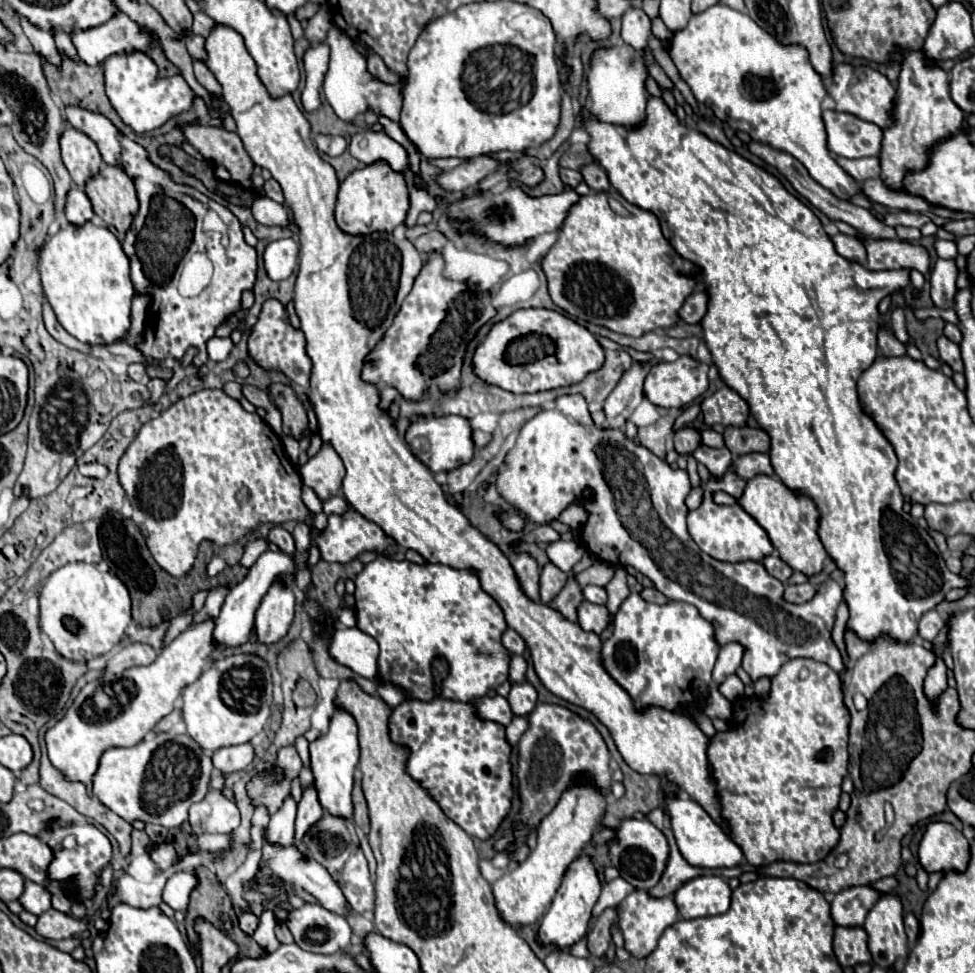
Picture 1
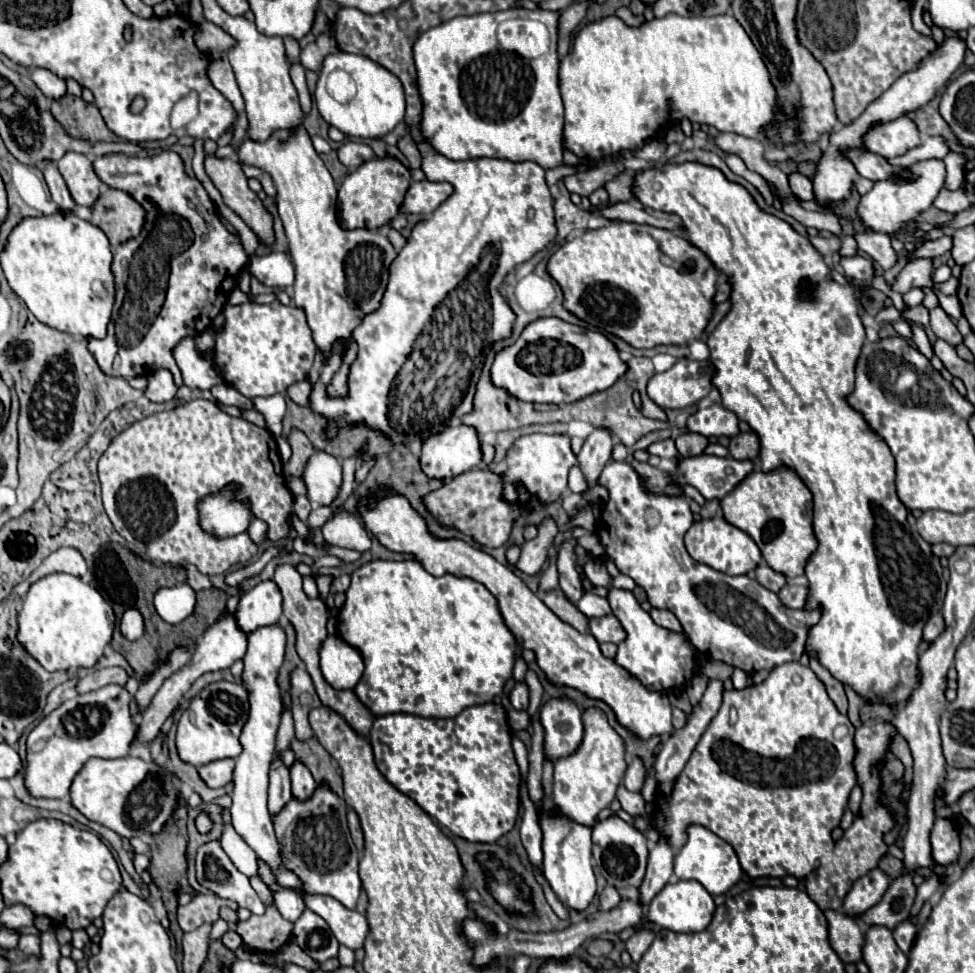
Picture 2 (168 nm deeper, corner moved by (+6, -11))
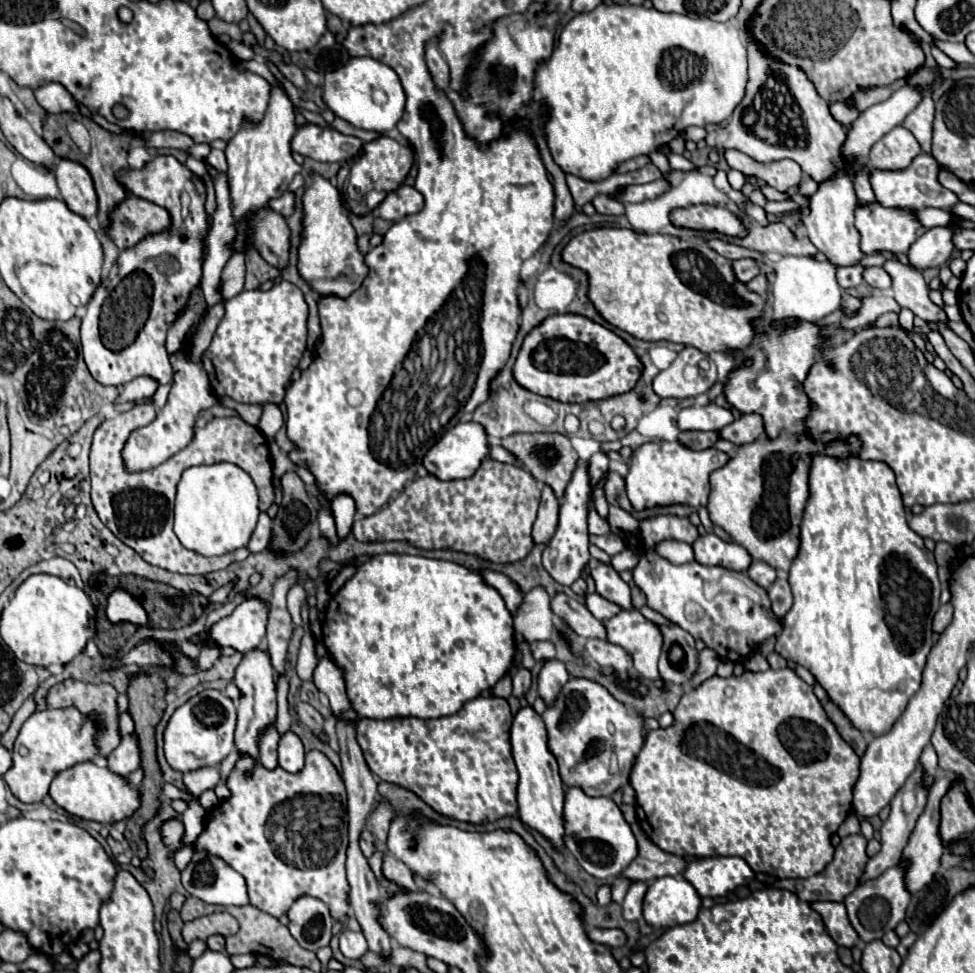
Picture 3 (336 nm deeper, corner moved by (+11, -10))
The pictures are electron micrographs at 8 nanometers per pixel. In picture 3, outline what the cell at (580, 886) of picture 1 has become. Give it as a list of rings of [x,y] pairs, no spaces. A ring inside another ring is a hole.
[[[522,707],[512,721],[510,729],[510,743],[512,755],[518,769],[518,815],[520,819],[532,827],[534,831],[542,833],[556,849],[562,847],[564,837],[564,787],[558,773],[556,757],[548,749],[548,733],[542,717],[534,711],[534,707]]]

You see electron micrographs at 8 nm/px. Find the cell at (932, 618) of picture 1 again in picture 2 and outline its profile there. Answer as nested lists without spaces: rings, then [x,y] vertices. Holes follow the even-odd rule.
[[[933,614],[929,618],[929,622],[925,624],[925,628],[923,628],[923,640],[925,642],[933,642],[943,632],[943,628],[945,628],[945,624],[941,620],[941,614]]]

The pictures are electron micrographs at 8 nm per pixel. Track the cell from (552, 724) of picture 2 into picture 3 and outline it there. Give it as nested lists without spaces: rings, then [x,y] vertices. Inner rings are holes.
[[[548,659],[538,675],[538,693],[540,697],[548,703],[552,703],[552,699],[556,699],[556,691],[560,691],[560,687],[568,681],[568,671],[564,661],[560,659]]]

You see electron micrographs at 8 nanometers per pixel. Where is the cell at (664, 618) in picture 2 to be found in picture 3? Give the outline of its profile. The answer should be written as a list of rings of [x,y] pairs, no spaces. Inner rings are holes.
[[[678,625],[660,629],[664,635],[664,647],[658,663],[660,677],[668,683],[686,687],[692,675],[698,671],[698,651],[694,645],[694,637]]]

